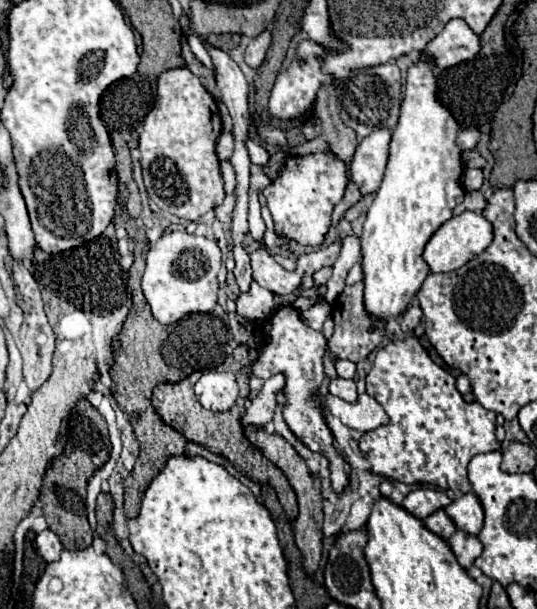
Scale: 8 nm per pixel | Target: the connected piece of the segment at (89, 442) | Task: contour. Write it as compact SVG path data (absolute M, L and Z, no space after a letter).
M80 398L70 414L64 452L56 456L52 464L46 468L40 490L40 500L44 504L42 512L48 522L48 528L62 538L62 544L66 548L86 548L86 544L92 544L92 532L86 520L86 506L84 506L86 480L90 478L90 472L98 468L98 464L106 462L108 454L110 454L110 440L106 420L86 398Z

